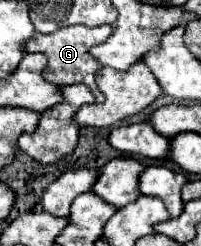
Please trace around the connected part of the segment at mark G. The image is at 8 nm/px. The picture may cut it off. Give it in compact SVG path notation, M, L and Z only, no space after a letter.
M75 25L75 27L65 27L59 29L55 33L49 35L41 35L35 33L27 43L23 43L25 53L43 53L47 57L47 69L43 71L43 77L49 79L49 83L55 83L59 87L63 85L77 85L83 83L89 87L89 91L95 97L95 103L103 103L103 93L97 89L95 85L95 73L99 71L99 63L89 55L89 49L93 45L103 43L109 37L111 29L109 25L99 25L99 27L83 27L83 25Z

